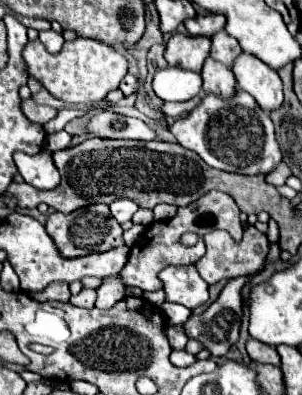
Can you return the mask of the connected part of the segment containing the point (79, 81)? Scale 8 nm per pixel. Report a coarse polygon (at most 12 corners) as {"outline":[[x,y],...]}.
{"outline":[[76,37],[56,55],[40,39],[28,77],[64,103],[106,99],[128,73],[120,51]]}

